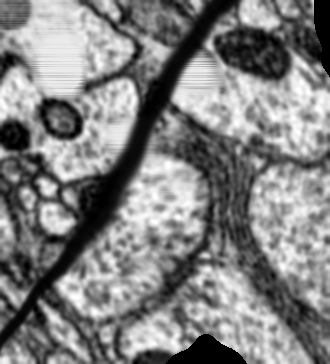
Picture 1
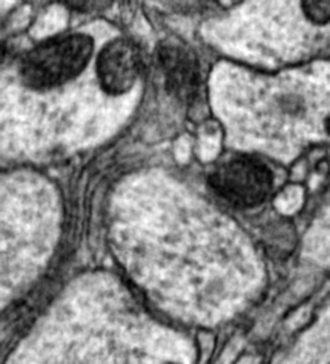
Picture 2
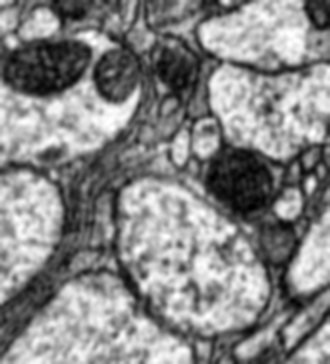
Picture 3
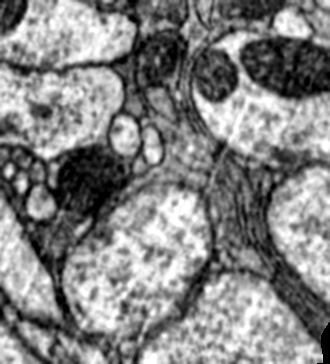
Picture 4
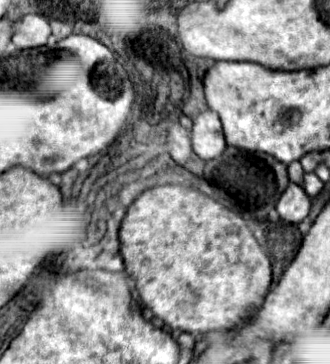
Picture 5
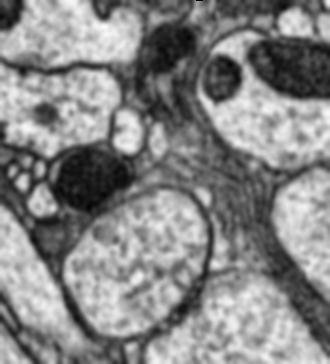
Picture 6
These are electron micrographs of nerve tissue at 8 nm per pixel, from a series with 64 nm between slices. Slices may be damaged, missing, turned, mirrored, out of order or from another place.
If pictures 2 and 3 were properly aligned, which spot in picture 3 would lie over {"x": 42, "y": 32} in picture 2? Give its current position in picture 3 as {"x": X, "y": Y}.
{"x": 33, "y": 35}

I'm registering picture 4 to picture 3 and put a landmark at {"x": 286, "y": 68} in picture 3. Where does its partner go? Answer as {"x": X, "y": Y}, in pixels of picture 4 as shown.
{"x": 43, "y": 68}

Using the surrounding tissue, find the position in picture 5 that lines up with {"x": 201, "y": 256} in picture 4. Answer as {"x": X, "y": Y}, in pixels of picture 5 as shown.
{"x": 128, "y": 254}

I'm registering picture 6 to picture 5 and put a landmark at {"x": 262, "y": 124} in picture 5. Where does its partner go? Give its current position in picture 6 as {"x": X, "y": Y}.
{"x": 72, "y": 122}

